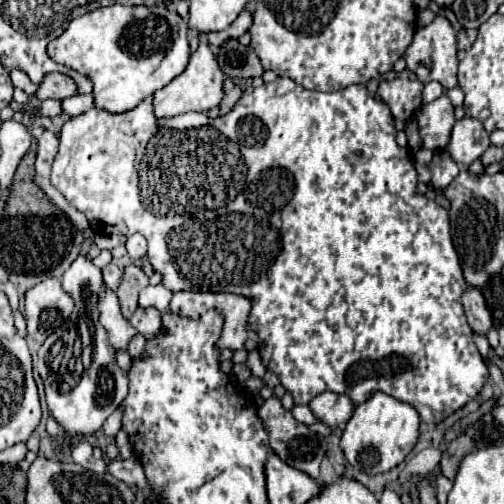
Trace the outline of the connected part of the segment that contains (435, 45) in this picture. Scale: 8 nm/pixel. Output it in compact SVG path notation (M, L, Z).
M435 15L427 27L415 33L413 43L405 51L405 61L407 69L413 71L421 83L439 81L445 89L457 87L457 41L451 23L443 15Z

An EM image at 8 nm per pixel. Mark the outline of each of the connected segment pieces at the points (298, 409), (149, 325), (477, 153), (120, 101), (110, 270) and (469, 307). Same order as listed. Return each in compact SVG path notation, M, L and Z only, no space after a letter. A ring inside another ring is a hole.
M295 405L291 413L293 413L293 417L295 417L297 421L301 421L301 423L305 423L305 425L317 423L317 417L313 417L313 411L311 411L307 405Z
M149 307L149 309L137 309L133 313L133 317L129 319L129 323L141 333L145 335L145 339L151 339L153 335L157 335L161 331L161 311Z
M463 117L463 121L457 121L451 139L447 145L447 153L453 157L459 165L471 165L475 159L483 155L483 151L489 147L489 133L481 125L481 121Z
M111 5L69 23L65 33L47 47L53 61L63 63L93 81L95 107L125 113L169 85L189 63L187 23L165 7Z
M109 263L109 265L105 265L101 271L103 271L103 281L105 281L113 291L117 291L119 281L121 281L121 275L123 275L123 269L119 269L115 263Z
M469 287L469 289L463 293L461 301L463 301L465 315L467 315L467 321L469 321L469 327L473 329L473 333L477 333L477 335L487 335L489 329L493 327L493 321L491 321L489 309L485 307L485 299L483 299L481 291Z

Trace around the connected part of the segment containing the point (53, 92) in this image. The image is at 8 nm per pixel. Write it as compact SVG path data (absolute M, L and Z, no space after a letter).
M51 73L43 79L43 83L37 89L37 99L67 99L67 97L75 97L77 95L77 83L69 77L69 75L61 75L61 73Z

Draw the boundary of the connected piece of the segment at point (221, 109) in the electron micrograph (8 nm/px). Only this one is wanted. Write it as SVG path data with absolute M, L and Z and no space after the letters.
M233 87L233 89L223 97L223 101L219 103L217 115L219 115L219 117L221 117L221 115L227 115L227 113L235 107L235 103L239 101L239 97L241 97L241 89L239 89L239 87Z

